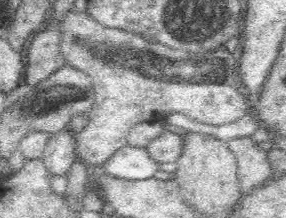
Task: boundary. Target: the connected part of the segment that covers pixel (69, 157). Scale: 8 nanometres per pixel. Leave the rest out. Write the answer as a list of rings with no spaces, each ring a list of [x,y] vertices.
[[[63,130],[51,136],[41,160],[53,178],[67,178],[71,172],[71,166],[79,160],[73,134],[69,130]]]

